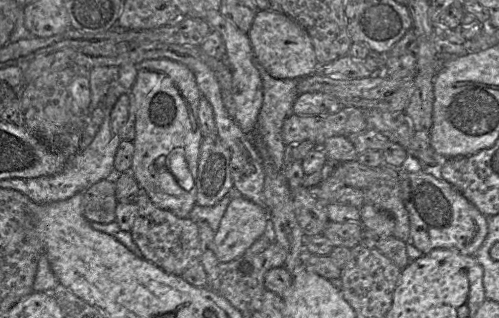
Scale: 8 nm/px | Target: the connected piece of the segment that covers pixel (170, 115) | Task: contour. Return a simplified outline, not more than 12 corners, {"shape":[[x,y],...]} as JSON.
{"shape":[[137,65],[128,93],[129,172],[156,207],[188,218],[196,187],[157,186],[182,148],[195,185],[203,139],[192,70]]}

